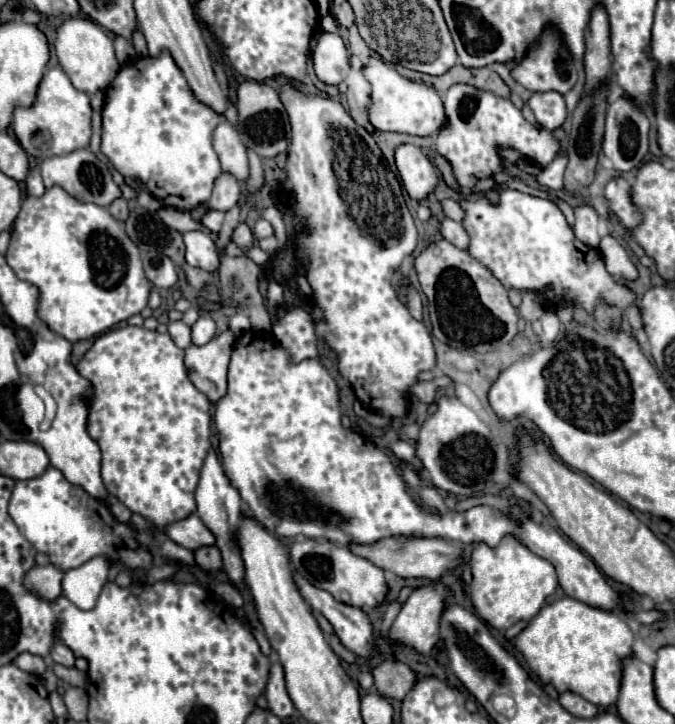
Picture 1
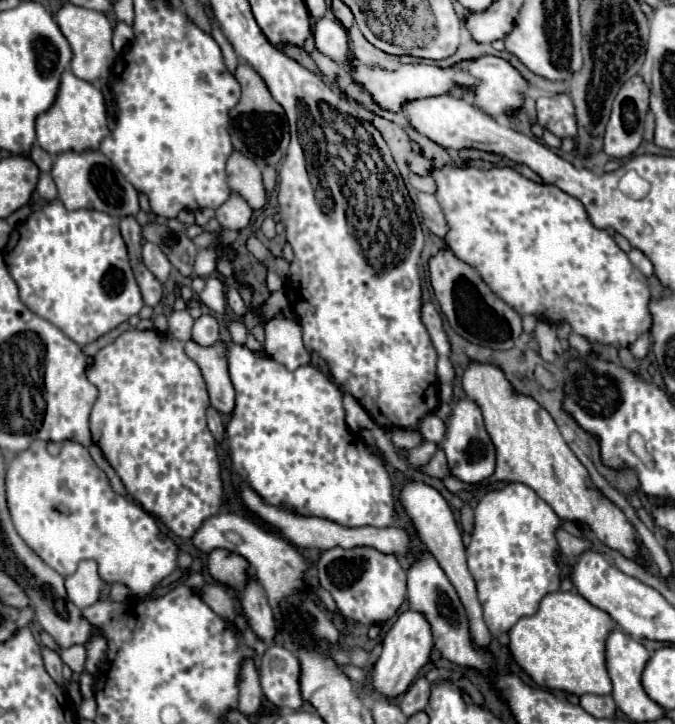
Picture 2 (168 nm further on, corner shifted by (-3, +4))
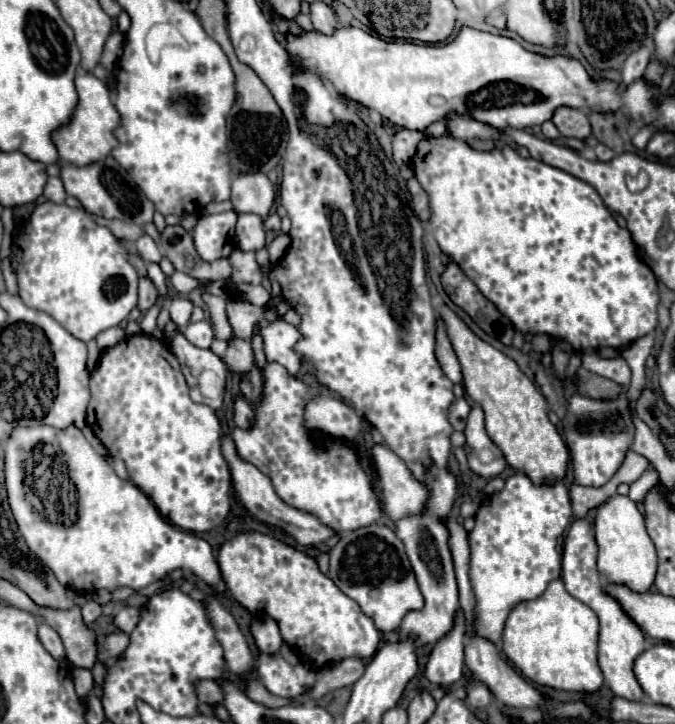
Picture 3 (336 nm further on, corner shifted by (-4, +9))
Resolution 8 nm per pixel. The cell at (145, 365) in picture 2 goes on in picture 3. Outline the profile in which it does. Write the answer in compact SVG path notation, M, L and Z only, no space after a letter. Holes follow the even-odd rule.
M133 334L105 350L91 374L91 402L87 426L113 458L125 462L131 482L151 498L161 516L187 532L209 532L223 524L230 512L231 474L221 452L221 424L215 412L189 398L189 388L177 356L167 340Z

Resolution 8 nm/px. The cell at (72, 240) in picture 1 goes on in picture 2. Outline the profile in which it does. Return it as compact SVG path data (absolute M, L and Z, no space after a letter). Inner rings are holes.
M52 201L28 217L24 233L24 239L10 239L4 247L18 295L32 313L54 323L80 347L94 343L144 307L120 227L108 213L68 211L60 201Z

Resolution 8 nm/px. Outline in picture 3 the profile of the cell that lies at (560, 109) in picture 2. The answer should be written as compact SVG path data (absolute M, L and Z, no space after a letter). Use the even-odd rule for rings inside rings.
M561 106L561 108L555 110L551 120L557 126L557 130L561 132L561 136L583 140L583 138L587 138L591 134L591 126L589 126L587 116L577 108Z

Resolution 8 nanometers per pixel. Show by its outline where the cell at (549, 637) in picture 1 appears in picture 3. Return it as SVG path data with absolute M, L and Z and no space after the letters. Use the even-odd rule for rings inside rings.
M553 580L537 600L521 602L521 606L515 606L511 610L503 630L503 652L523 672L523 676L541 686L551 686L555 690L569 692L595 692L603 686L603 672L597 664L597 638L599 638L597 614L589 606L573 598L565 590L563 580Z

